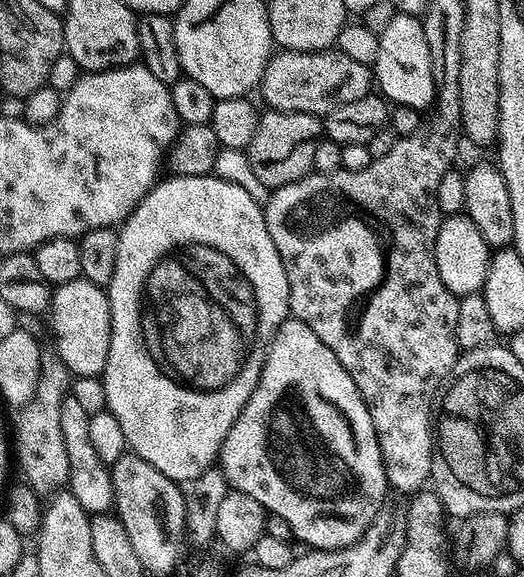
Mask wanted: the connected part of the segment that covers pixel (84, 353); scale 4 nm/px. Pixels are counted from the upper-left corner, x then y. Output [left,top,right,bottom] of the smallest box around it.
[51,277,111,378]

